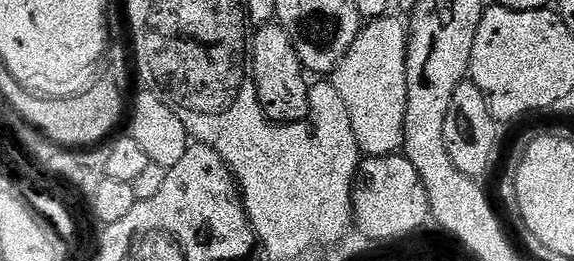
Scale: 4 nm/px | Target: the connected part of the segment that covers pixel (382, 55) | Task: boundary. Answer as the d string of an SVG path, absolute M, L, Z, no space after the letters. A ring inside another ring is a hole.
M387 16L371 19L352 44L348 56L330 76L330 81L344 99L352 119L359 151L365 157L397 153L403 144L404 116L407 115L407 40L405 23Z

